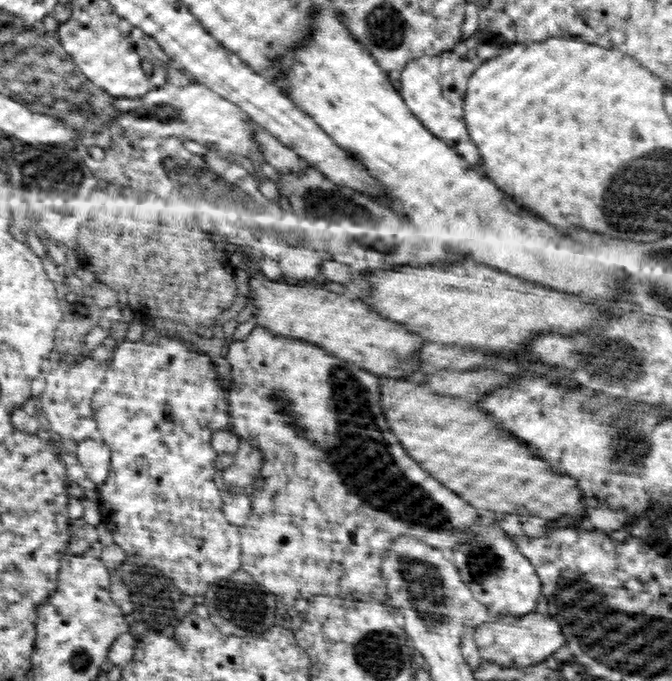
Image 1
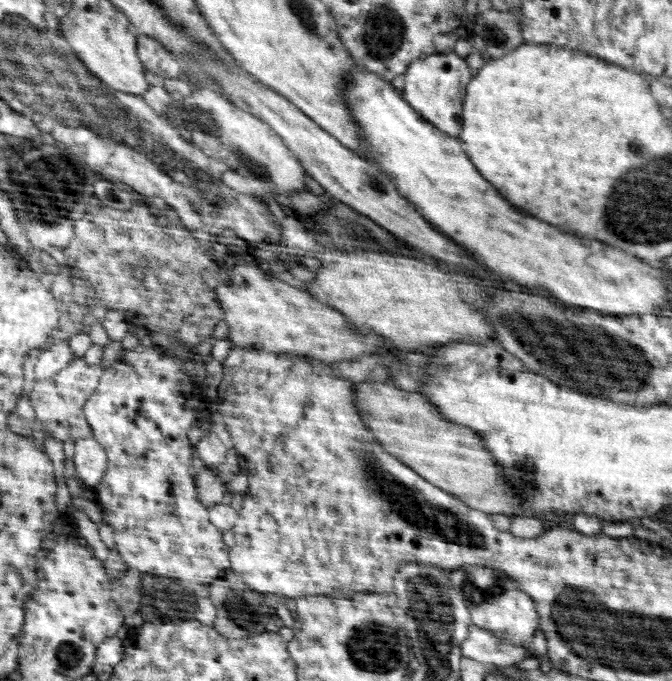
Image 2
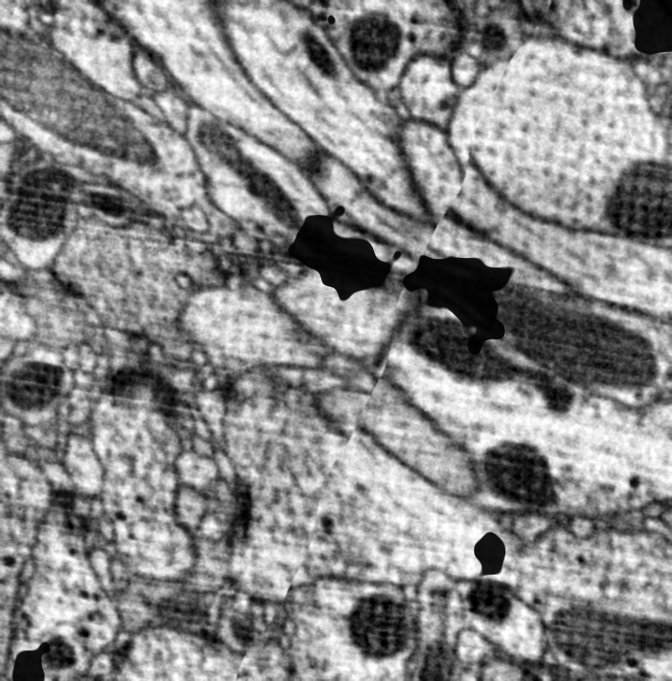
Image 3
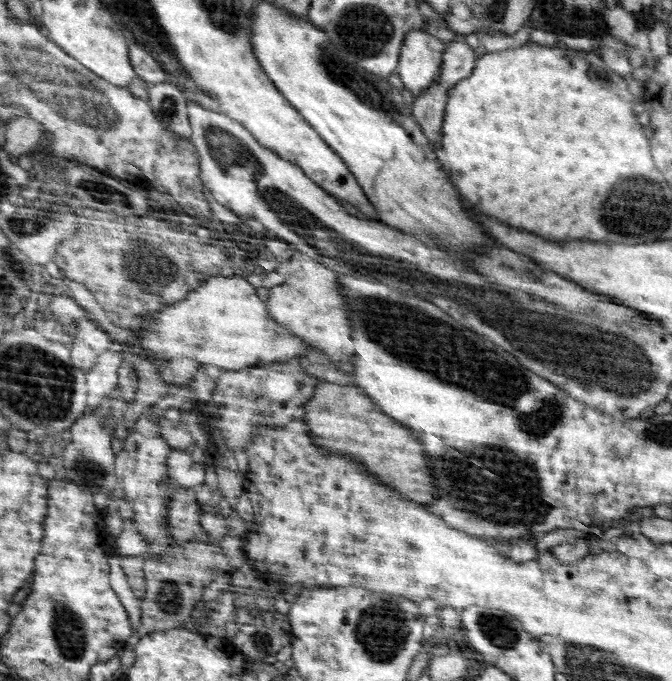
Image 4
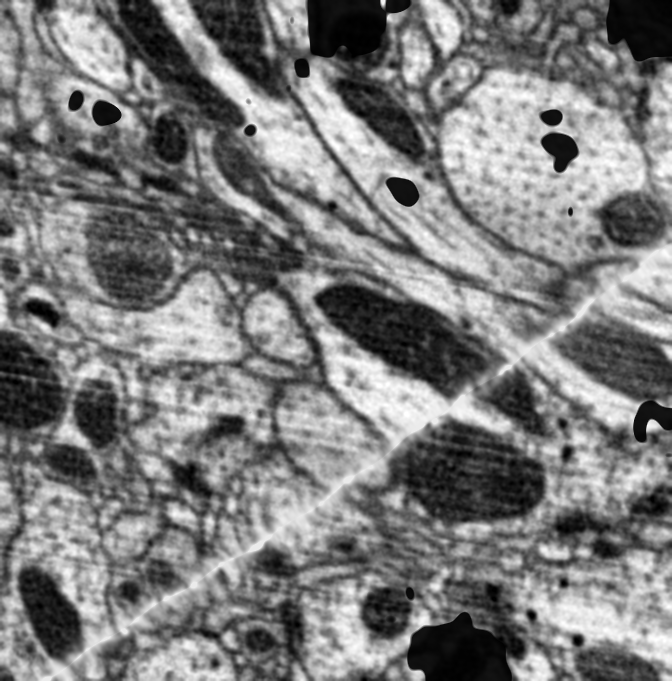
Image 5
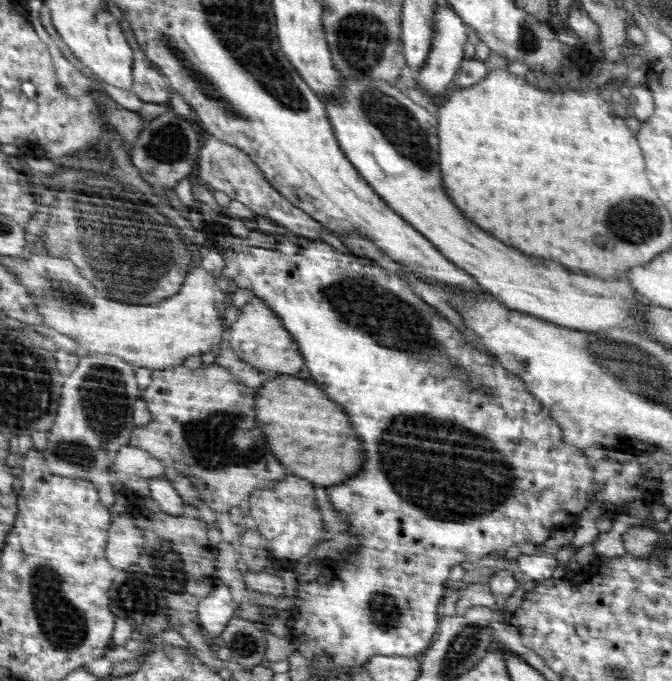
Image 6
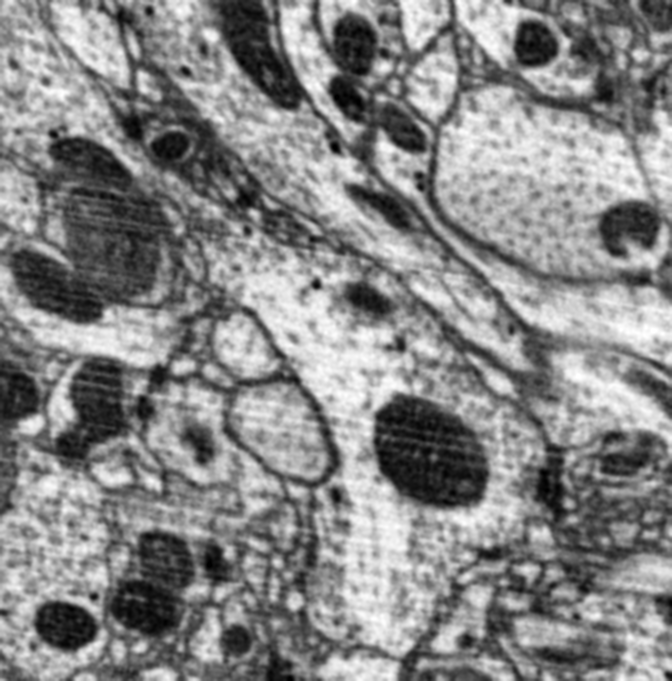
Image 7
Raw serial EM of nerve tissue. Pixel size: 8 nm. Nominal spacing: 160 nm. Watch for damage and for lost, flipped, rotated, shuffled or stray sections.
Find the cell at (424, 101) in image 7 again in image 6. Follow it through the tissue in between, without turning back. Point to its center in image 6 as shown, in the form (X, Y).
(440, 73)

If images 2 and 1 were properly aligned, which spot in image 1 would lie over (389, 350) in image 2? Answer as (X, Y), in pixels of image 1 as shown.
(394, 351)

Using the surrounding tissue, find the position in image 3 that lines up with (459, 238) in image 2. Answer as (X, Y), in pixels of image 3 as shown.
(463, 230)

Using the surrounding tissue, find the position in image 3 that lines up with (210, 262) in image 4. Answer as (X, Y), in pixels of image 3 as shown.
(199, 265)

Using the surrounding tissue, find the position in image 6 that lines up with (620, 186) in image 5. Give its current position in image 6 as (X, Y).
(625, 183)

